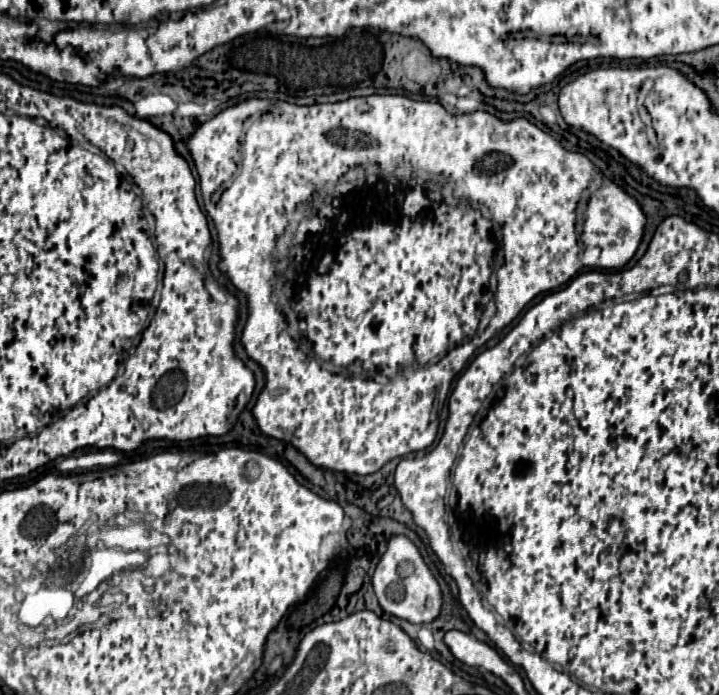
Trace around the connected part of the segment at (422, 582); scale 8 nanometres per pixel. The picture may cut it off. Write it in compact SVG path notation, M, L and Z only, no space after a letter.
M406 536L390 538L388 550L380 558L380 562L374 570L372 584L374 584L374 594L376 594L382 610L392 616L410 620L414 624L424 624L424 622L436 620L440 614L440 608L442 608L440 586L438 586L436 578L432 576L430 568L426 566L426 562L422 560L418 548Z

